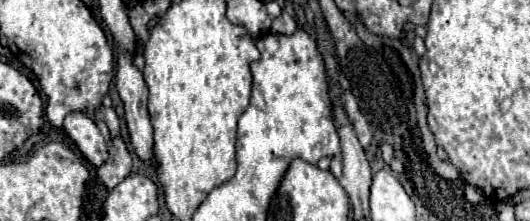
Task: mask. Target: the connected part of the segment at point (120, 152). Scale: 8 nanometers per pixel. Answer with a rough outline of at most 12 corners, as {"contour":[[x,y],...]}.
{"contour":[[120,137],[112,141],[98,179],[112,191],[130,175],[132,157]]}

